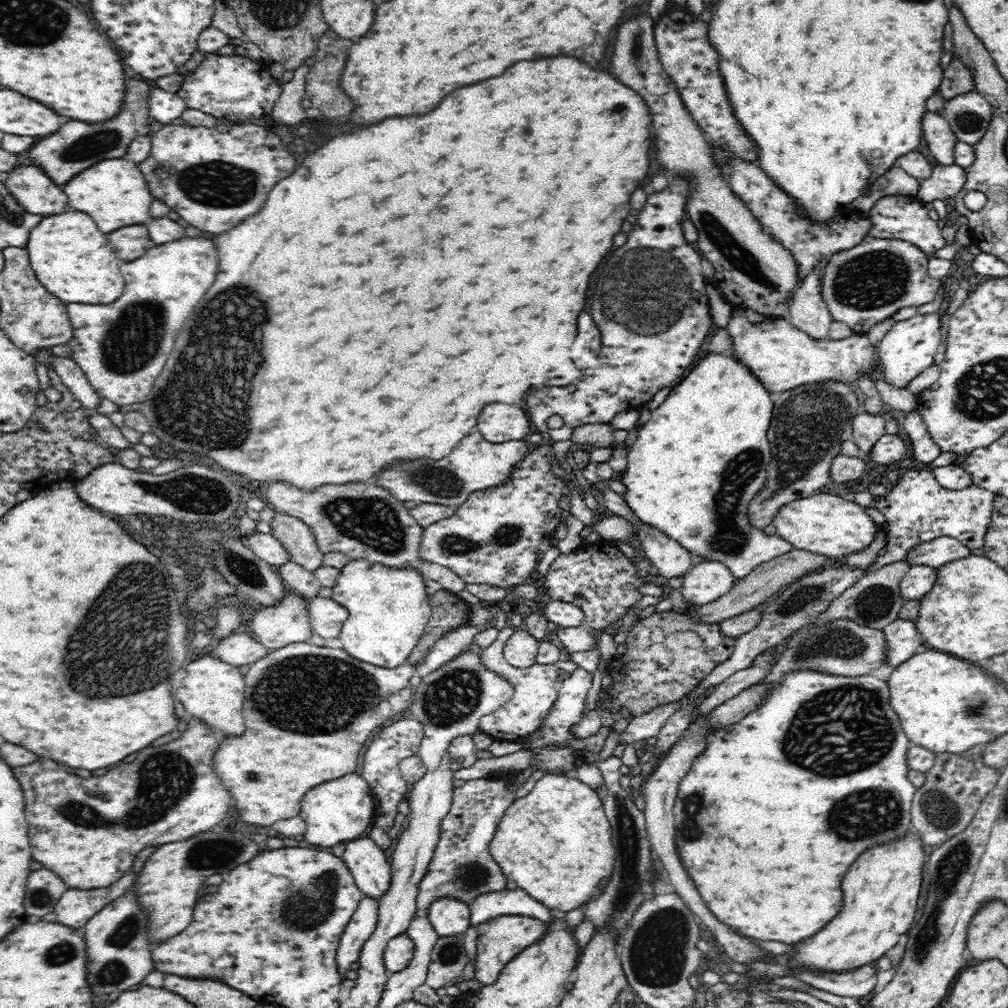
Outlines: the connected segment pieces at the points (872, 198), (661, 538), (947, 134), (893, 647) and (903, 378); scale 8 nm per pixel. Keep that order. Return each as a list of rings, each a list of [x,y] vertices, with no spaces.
[[[894,167],[890,172],[886,172],[884,176],[877,178],[871,184],[867,194],[856,198],[850,206],[859,212],[865,213],[871,210],[877,200],[885,196],[906,195],[916,197],[918,191],[919,179],[910,176],[902,168]]]
[[[642,526],[638,537],[644,549],[642,554],[653,566],[654,579],[663,582],[684,578],[692,570],[692,554],[663,532],[650,526]]]
[[[926,111],[922,120],[923,148],[939,165],[954,163],[954,146],[958,141],[948,121],[938,112]]]
[[[899,618],[883,628],[888,643],[887,660],[892,666],[898,666],[920,652],[920,647],[926,645],[919,634],[916,622]]]
[[[941,309],[937,313],[917,314],[908,320],[894,323],[886,336],[877,344],[882,374],[888,384],[898,388],[907,388],[911,380],[933,364],[936,348],[938,348],[939,342],[942,342],[940,324],[943,319],[945,316]]]

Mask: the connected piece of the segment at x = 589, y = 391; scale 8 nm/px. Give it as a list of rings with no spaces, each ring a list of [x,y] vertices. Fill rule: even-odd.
[[[678,177],[674,179],[667,190],[652,192],[652,194],[648,196],[646,206],[640,210],[640,214],[638,214],[638,218],[636,218],[636,222],[634,222],[634,228],[632,228],[632,232],[628,234],[626,244],[620,246],[620,248],[614,252],[614,256],[612,256],[612,252],[610,252],[610,256],[602,262],[602,270],[600,270],[600,274],[598,274],[598,284],[596,284],[594,294],[592,294],[592,302],[594,302],[594,304],[590,306],[590,316],[594,318],[596,326],[598,326],[600,332],[602,332],[602,350],[600,350],[600,354],[598,354],[596,360],[598,368],[586,367],[582,378],[574,380],[572,384],[566,386],[544,386],[542,390],[536,390],[536,392],[528,394],[528,398],[526,398],[526,410],[528,411],[526,414],[528,414],[529,421],[532,423],[533,430],[541,434],[549,434],[554,443],[560,442],[560,440],[570,440],[570,438],[572,438],[572,428],[576,428],[576,426],[582,426],[583,424],[604,424],[612,420],[619,412],[648,408],[647,404],[652,400],[654,394],[656,394],[658,390],[670,386],[676,378],[680,378],[682,372],[684,372],[684,368],[688,368],[688,366],[692,364],[700,352],[700,349],[704,346],[704,340],[706,340],[706,337],[709,335],[708,332],[710,332],[710,326],[712,326],[713,320],[710,304],[707,300],[708,286],[704,281],[704,273],[702,273],[702,266],[700,265],[703,256],[700,256],[696,248],[690,246],[690,242],[684,239],[684,230],[682,229],[682,221],[688,218],[686,214],[688,194],[690,194],[690,191],[688,191],[688,179],[678,179]],[[554,414],[558,414],[558,416],[562,416],[564,419],[564,426],[561,428],[552,429],[546,425],[546,420],[548,420],[550,416],[554,416]]]

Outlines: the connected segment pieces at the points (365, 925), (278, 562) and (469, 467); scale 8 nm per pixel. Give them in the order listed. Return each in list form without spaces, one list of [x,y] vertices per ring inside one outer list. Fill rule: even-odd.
[[[364,897],[342,933],[338,950],[336,950],[336,969],[338,969],[340,981],[343,982],[346,979],[346,973],[351,970],[350,966],[354,962],[359,962],[364,943],[375,931],[378,910],[378,901]]]
[[[248,533],[243,535],[243,540],[254,555],[275,568],[293,561],[280,540],[271,534]]]
[[[480,432],[466,436],[443,459],[414,460],[394,464],[382,472],[376,482],[390,490],[390,494],[403,503],[406,500],[419,503],[440,504],[450,508],[460,508],[472,492],[506,484],[518,463],[528,454],[528,446],[522,440],[501,443],[488,442]]]

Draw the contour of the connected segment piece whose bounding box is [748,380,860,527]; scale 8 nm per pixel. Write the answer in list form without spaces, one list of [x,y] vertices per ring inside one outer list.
[[[839,380],[810,382],[781,393],[771,393],[774,403],[767,432],[771,461],[767,479],[756,500],[750,502],[750,522],[766,527],[785,504],[812,496],[831,481],[831,464],[840,455],[843,442],[853,440],[852,421],[858,414],[858,397],[854,385]]]

